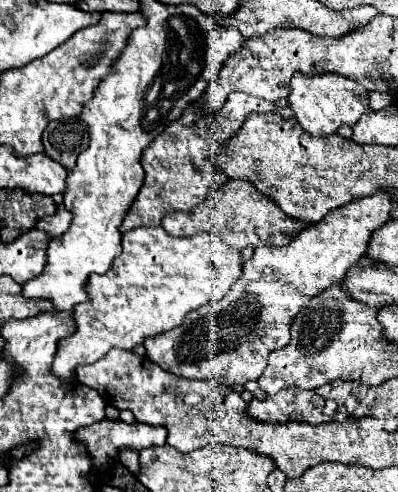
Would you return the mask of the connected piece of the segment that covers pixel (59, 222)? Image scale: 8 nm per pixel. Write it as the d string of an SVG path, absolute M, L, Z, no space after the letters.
M57 197L57 213L53 217L43 217L41 221L37 221L35 229L41 229L49 235L49 241L61 237L71 225L71 213L63 207L63 203Z

